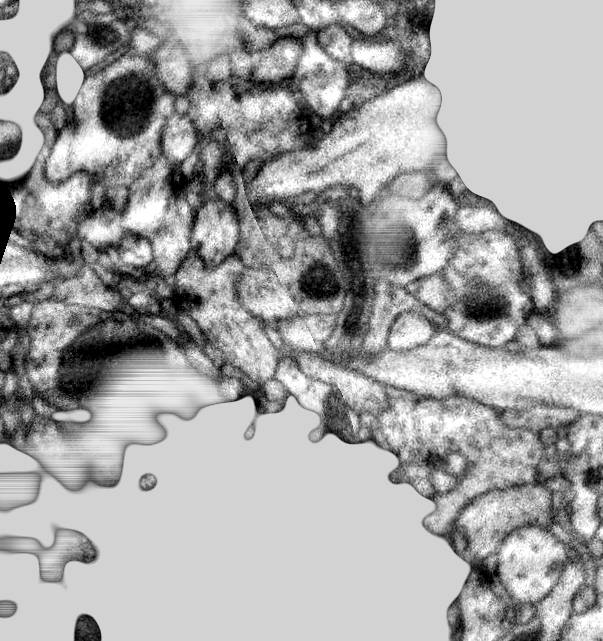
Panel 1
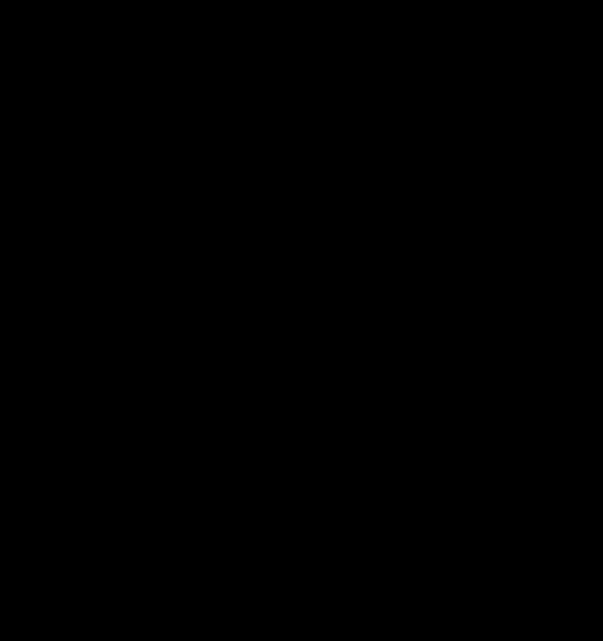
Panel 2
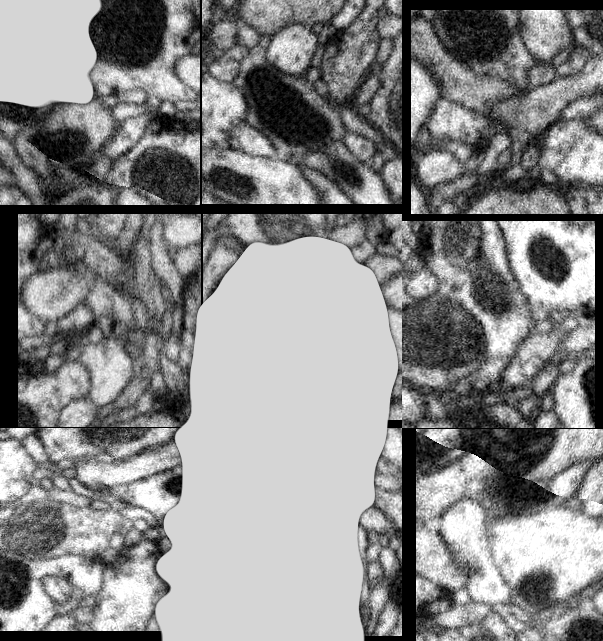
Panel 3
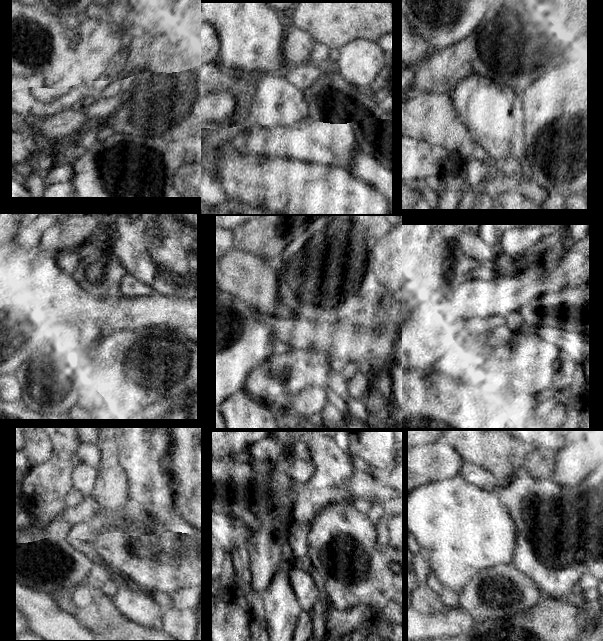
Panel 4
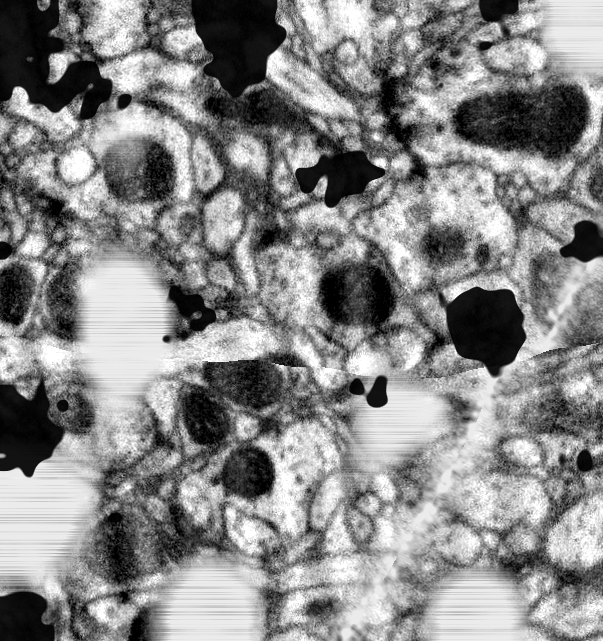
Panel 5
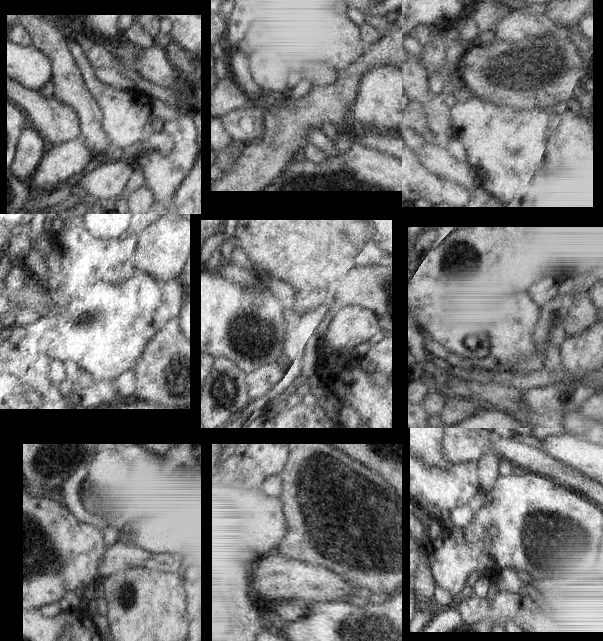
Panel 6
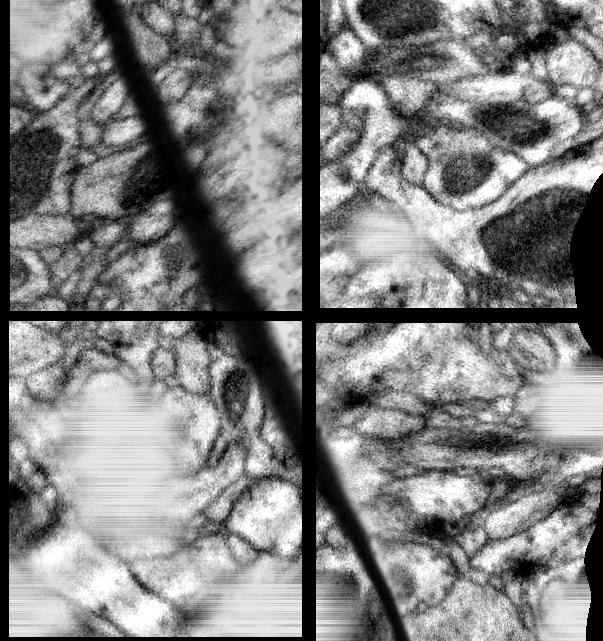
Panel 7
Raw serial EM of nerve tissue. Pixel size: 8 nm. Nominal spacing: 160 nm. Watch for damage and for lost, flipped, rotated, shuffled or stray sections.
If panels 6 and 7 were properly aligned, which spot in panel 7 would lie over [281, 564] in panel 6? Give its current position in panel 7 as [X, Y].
[64, 223]

